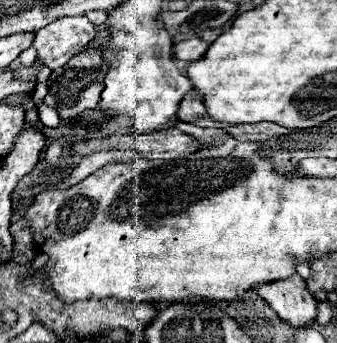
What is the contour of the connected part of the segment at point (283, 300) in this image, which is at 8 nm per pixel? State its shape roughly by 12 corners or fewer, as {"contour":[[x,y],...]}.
{"contour":[[300,274],[256,286],[290,326],[310,326],[318,302]]}

